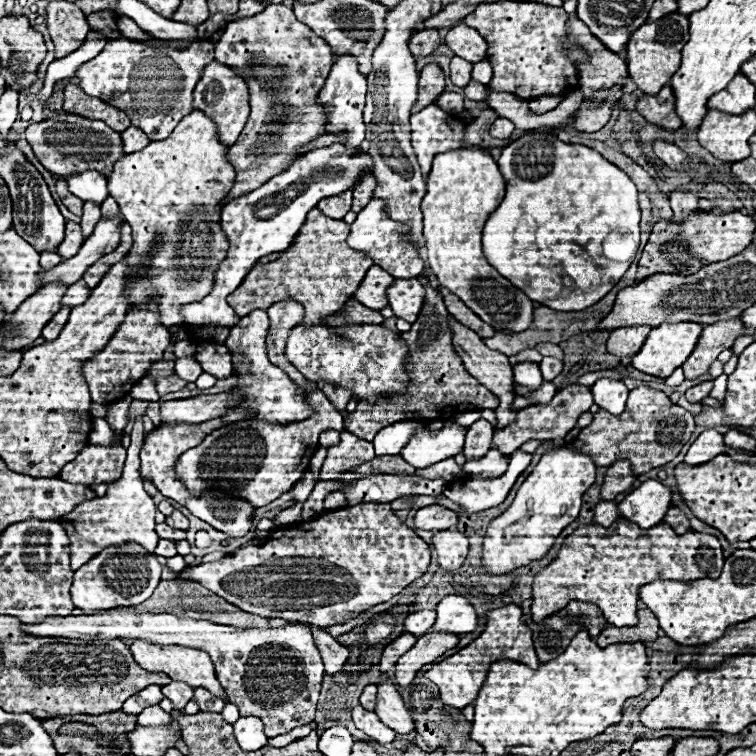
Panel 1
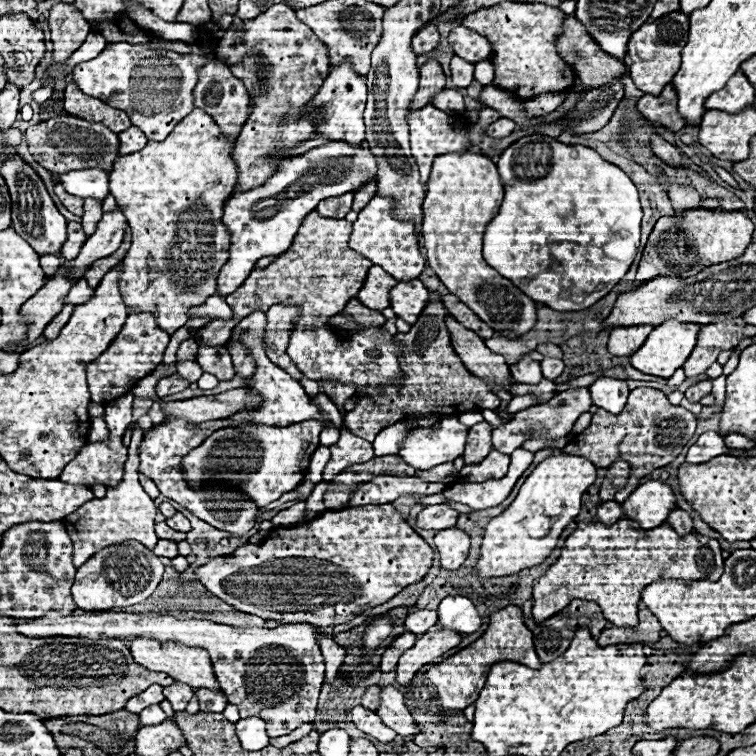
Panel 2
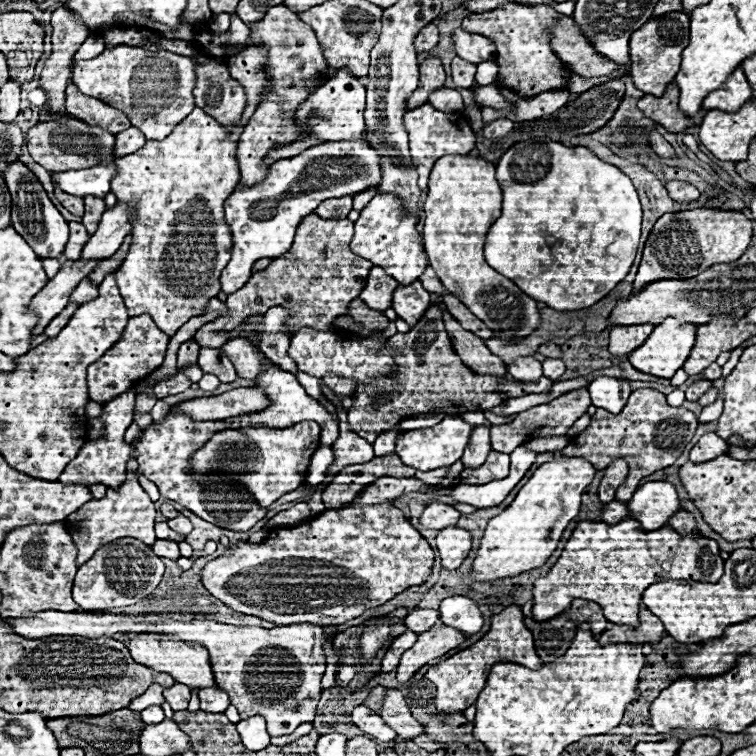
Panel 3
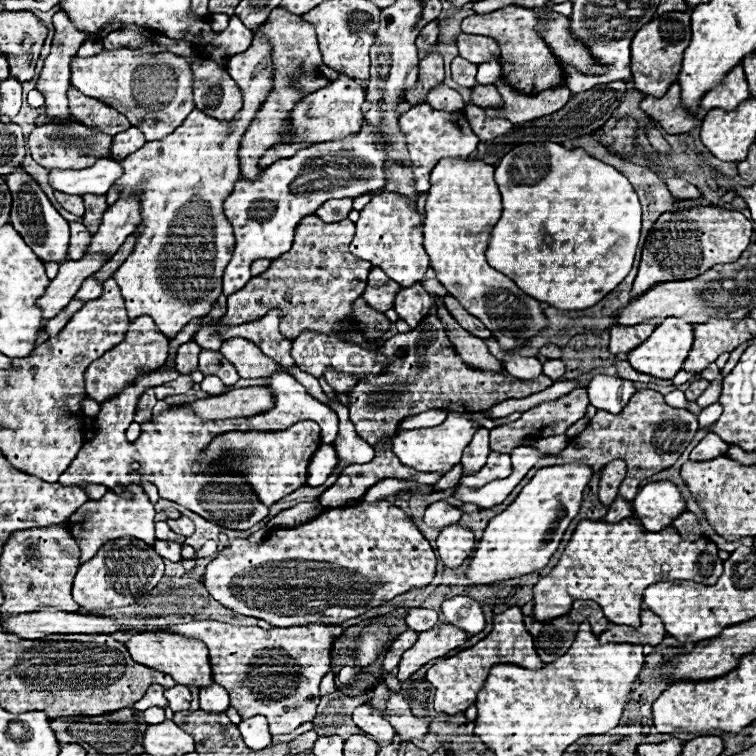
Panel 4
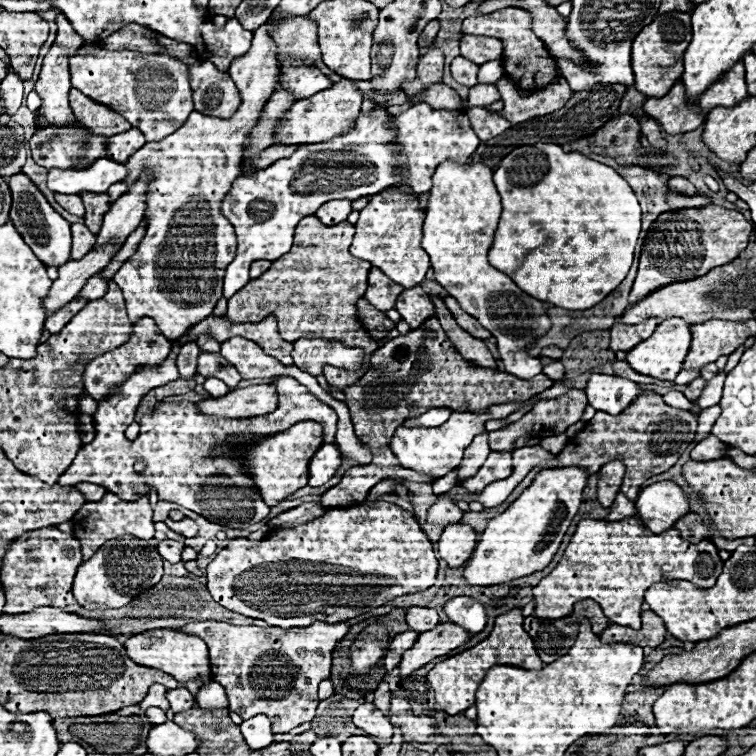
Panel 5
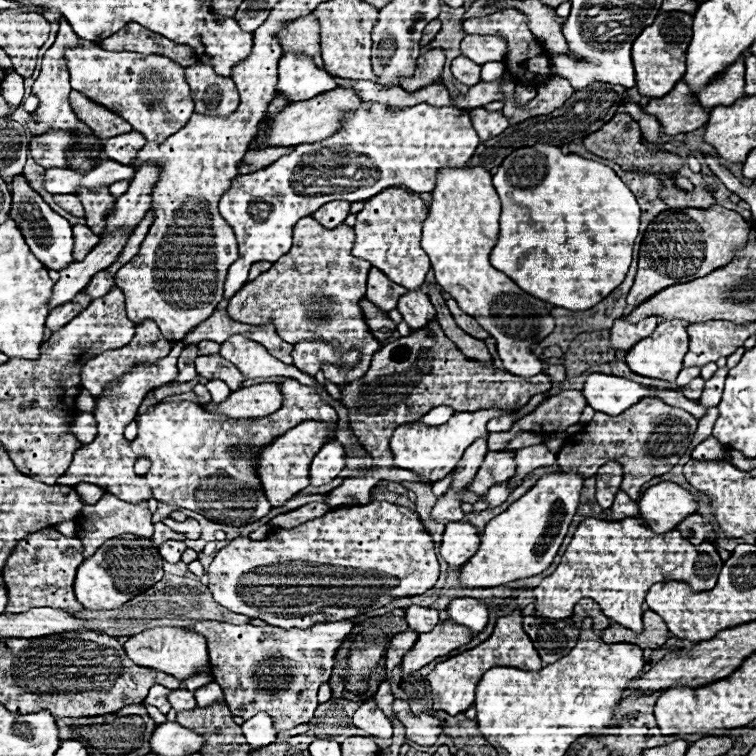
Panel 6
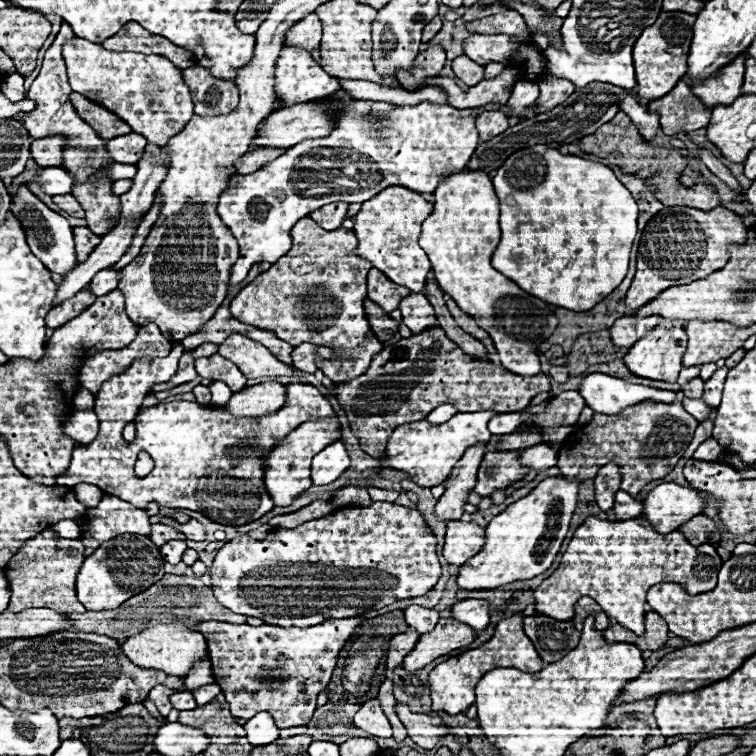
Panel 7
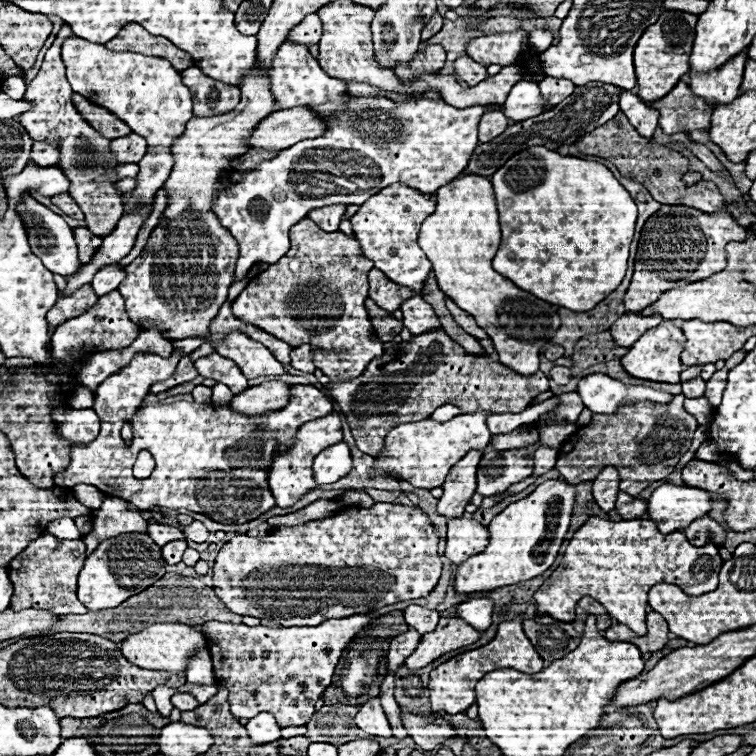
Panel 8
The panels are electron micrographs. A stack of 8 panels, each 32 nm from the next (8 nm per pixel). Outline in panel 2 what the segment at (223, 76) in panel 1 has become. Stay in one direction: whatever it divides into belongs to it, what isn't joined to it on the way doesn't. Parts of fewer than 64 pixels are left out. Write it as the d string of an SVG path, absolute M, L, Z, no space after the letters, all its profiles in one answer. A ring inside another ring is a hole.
M212 60L200 68L198 84L194 88L194 106L206 110L216 120L216 124L222 126L226 138L234 138L242 130L248 118L248 102L250 98L244 84L238 78L232 78L232 72L228 70L226 64Z

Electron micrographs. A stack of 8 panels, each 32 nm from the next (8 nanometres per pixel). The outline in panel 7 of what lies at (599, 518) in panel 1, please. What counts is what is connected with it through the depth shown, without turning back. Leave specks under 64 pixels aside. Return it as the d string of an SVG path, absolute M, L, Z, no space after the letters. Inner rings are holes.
M618 492L616 494L616 502L614 502L614 512L620 520L628 520L628 518L638 518L642 516L642 500L634 500L630 494L626 492Z

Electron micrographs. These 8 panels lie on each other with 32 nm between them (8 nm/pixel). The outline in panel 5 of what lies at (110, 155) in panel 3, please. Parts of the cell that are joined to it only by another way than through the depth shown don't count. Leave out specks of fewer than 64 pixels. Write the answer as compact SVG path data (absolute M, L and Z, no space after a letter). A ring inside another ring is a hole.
M44 128L30 138L30 152L44 168L80 168L106 156L106 140L84 128Z

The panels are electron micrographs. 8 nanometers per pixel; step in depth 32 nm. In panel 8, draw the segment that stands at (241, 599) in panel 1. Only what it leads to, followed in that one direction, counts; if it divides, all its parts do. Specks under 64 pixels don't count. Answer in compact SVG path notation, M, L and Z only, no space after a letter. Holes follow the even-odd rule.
M376 502L372 508L340 510L326 520L300 526L272 528L264 538L234 536L222 546L212 566L218 598L240 616L254 616L282 626L316 626L332 618L364 614L388 604L426 598L442 572L438 532L420 510L402 504Z

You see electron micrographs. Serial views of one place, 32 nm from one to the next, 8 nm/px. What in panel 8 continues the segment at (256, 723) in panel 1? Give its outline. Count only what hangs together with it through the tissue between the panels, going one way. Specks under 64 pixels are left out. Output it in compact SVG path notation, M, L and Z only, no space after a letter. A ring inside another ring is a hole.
M258 714L246 724L248 736L256 744L268 744L280 738L280 726L272 714Z

